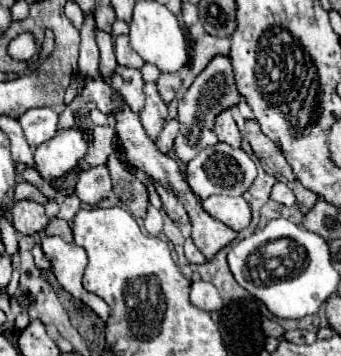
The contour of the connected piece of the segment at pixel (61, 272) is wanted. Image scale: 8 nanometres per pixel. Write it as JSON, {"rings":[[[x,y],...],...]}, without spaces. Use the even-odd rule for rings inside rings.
{"rings":[[[45,236],[41,240],[41,248],[47,256],[47,260],[51,262],[53,274],[57,278],[57,282],[77,300],[85,302],[89,308],[95,310],[95,314],[101,320],[109,318],[109,306],[105,304],[105,300],[101,300],[99,296],[87,292],[81,286],[81,278],[83,278],[83,270],[87,266],[87,256],[85,250],[77,244],[69,244],[65,240],[61,240],[59,236]]]}

